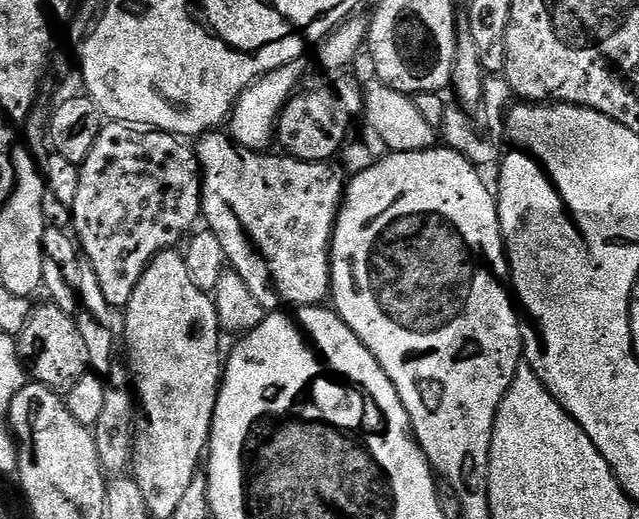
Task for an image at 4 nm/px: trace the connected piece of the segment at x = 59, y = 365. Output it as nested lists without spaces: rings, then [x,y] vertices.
[[[52,302],[41,304],[38,308],[36,305],[30,311],[27,326],[17,337],[17,347],[20,355],[31,365],[32,379],[54,390],[72,388],[90,371],[89,347],[87,342],[83,342],[83,334],[79,334],[76,319]]]

